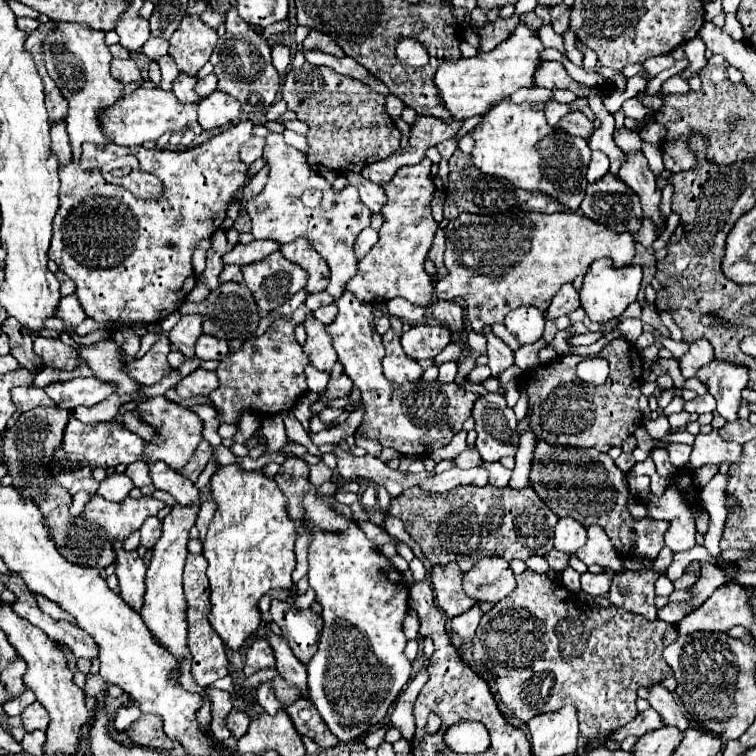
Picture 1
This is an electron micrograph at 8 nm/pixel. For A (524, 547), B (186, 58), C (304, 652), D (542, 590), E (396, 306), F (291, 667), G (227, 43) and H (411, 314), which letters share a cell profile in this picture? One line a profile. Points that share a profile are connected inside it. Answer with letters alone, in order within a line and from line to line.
A
B
C
D
E H
F
G

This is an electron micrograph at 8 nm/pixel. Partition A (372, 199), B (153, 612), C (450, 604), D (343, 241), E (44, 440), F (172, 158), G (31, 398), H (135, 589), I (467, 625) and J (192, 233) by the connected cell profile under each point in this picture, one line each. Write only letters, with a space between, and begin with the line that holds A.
A
B
C
D
E
F J
G
H
I

